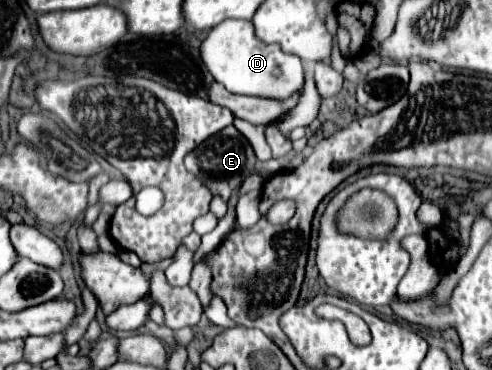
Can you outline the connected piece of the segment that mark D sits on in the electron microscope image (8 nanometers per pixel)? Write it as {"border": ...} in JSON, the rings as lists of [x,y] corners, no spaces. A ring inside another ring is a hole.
{"border":[[[227,19],[213,27],[201,43],[201,59],[215,81],[237,95],[285,101],[291,95],[301,93],[305,85],[301,59],[297,55],[283,53],[279,45],[269,45],[257,39],[253,23],[245,19]]]}

